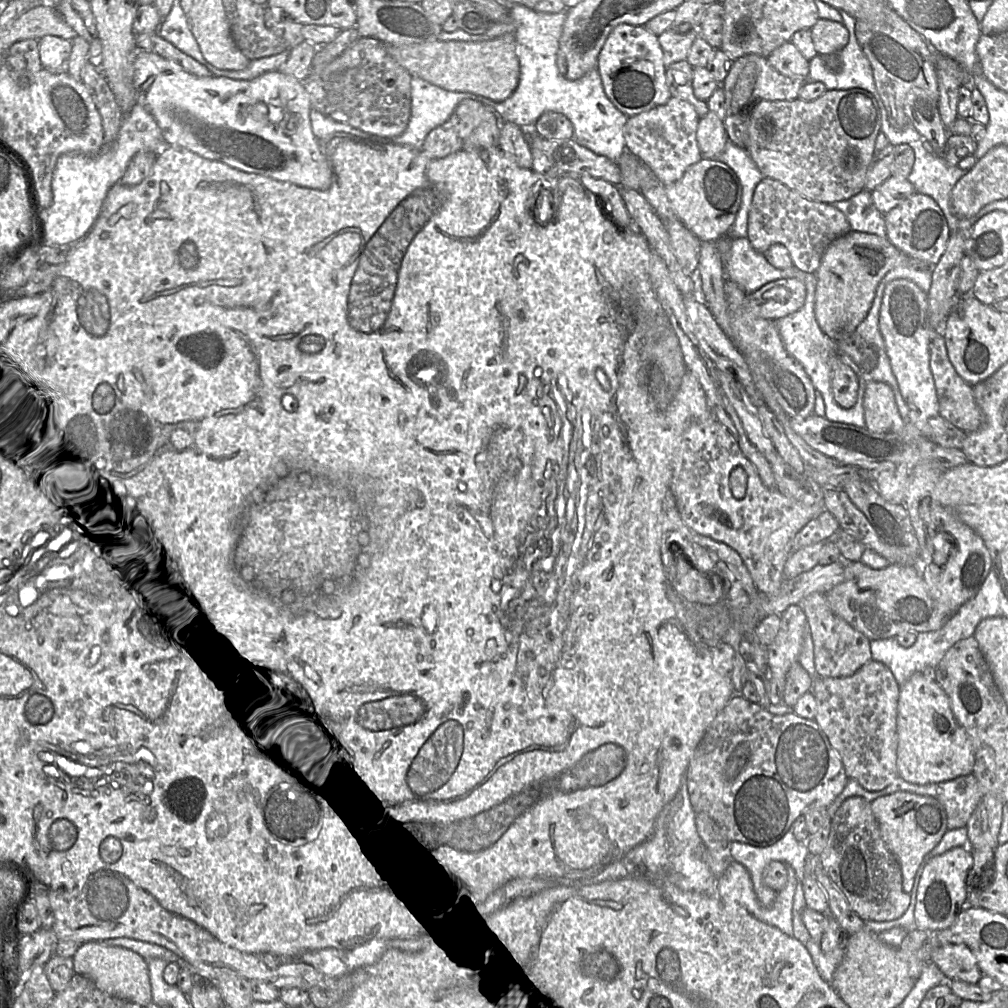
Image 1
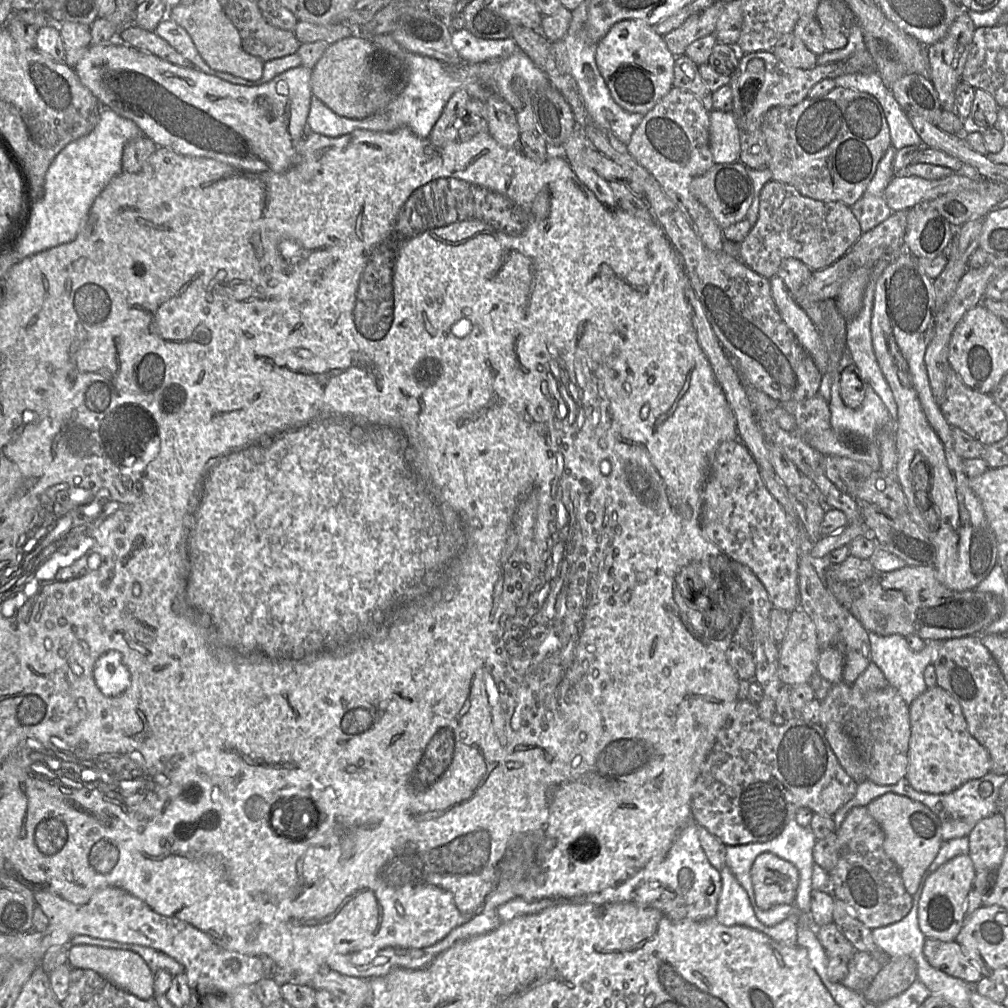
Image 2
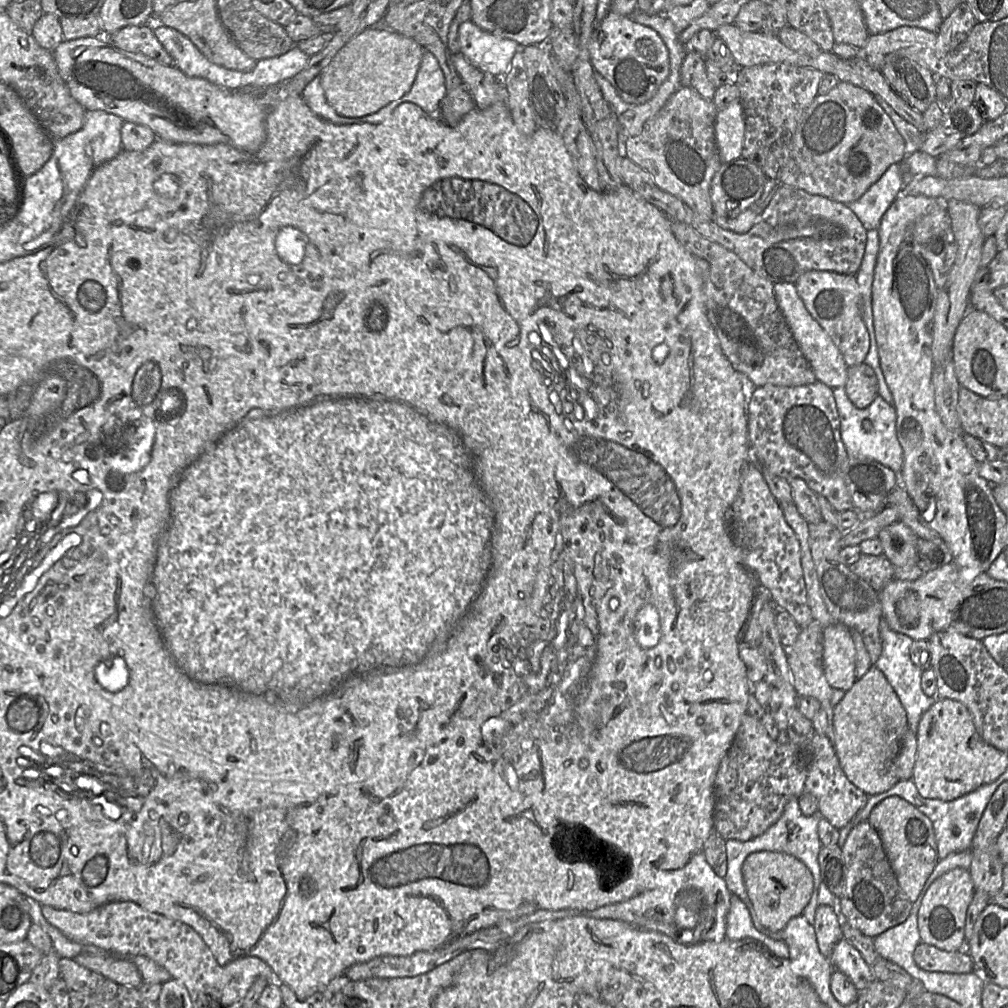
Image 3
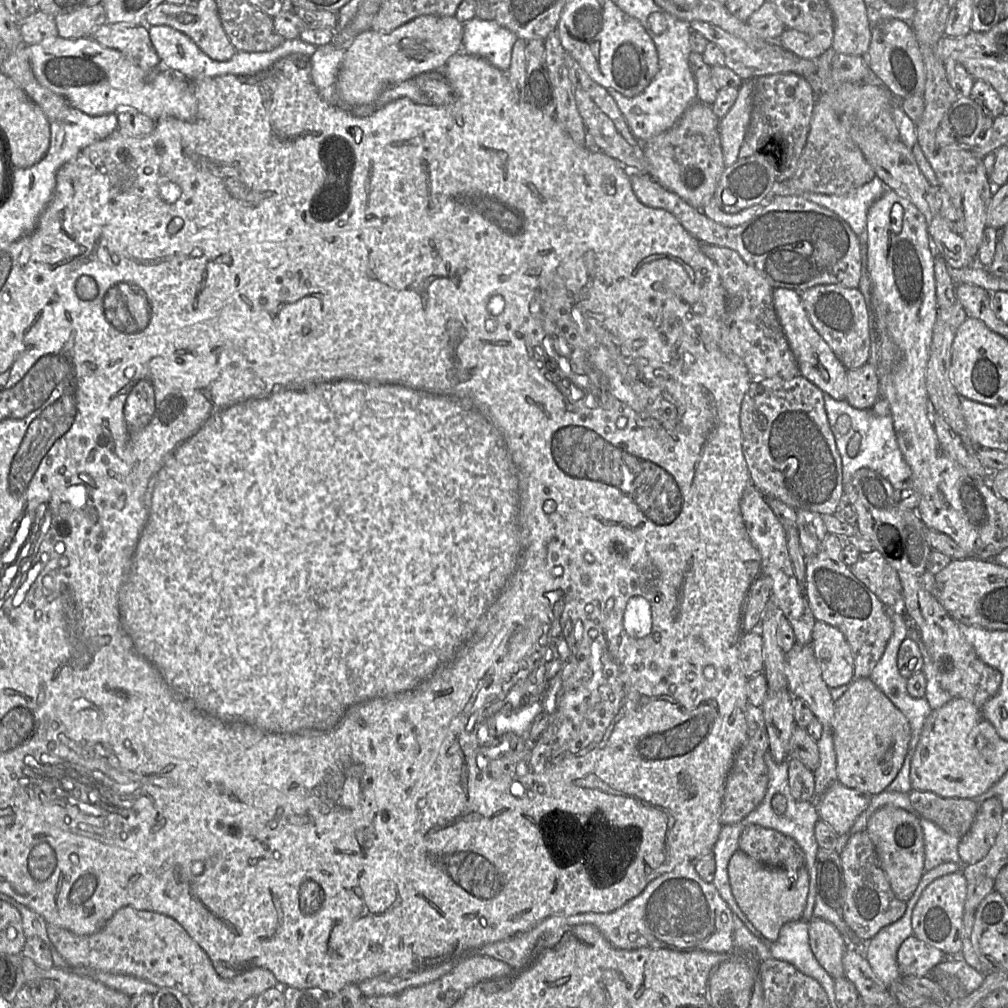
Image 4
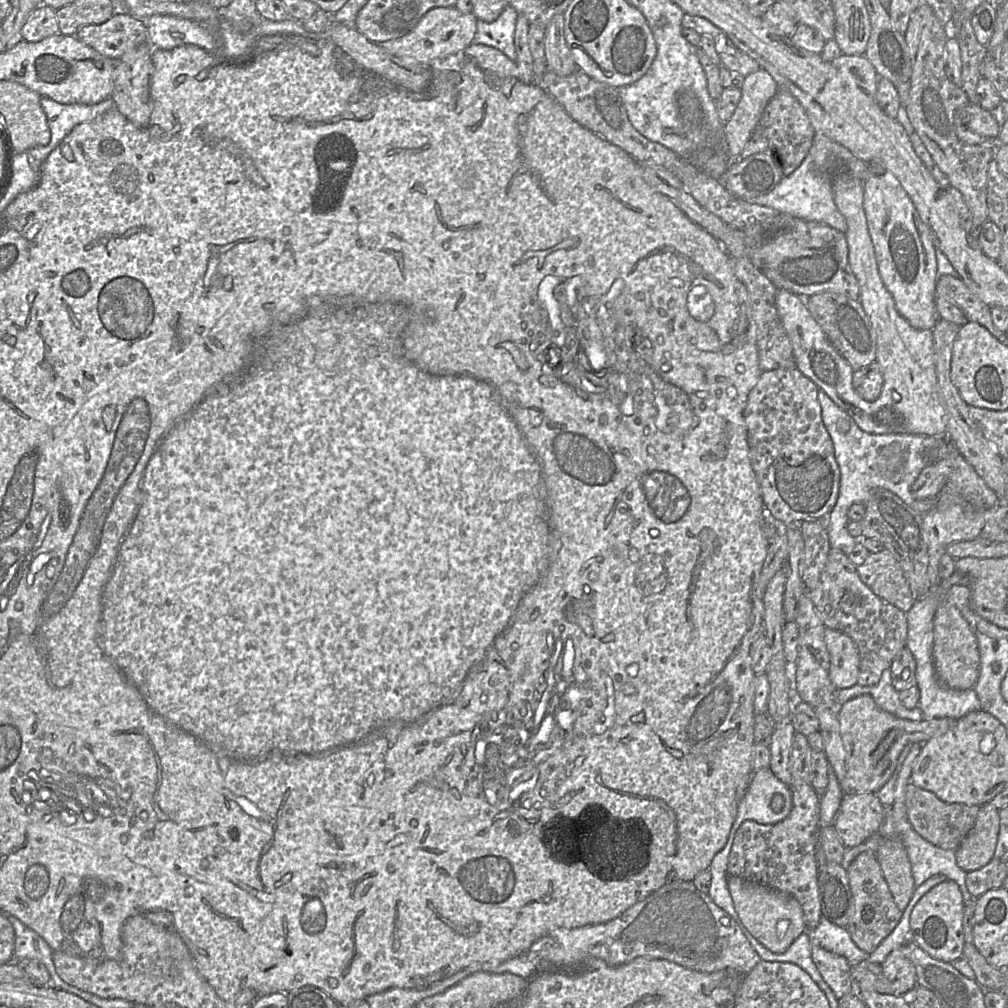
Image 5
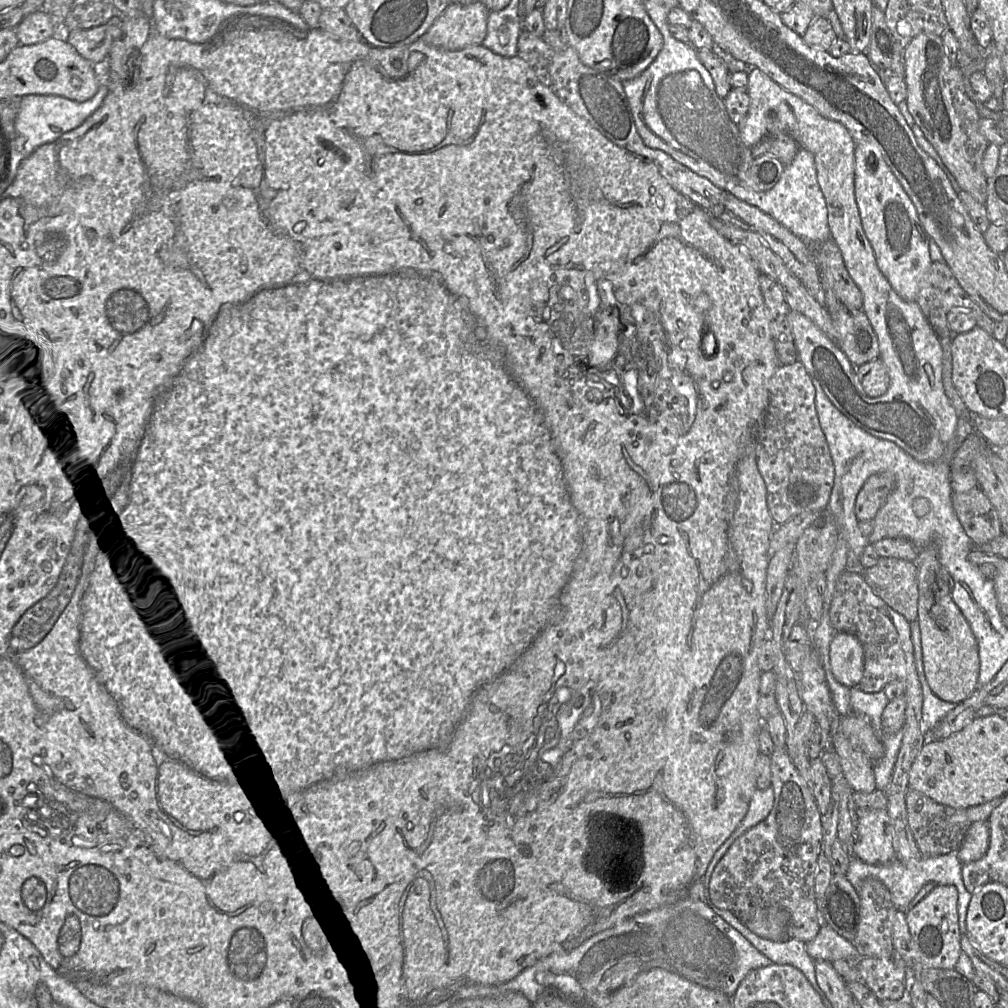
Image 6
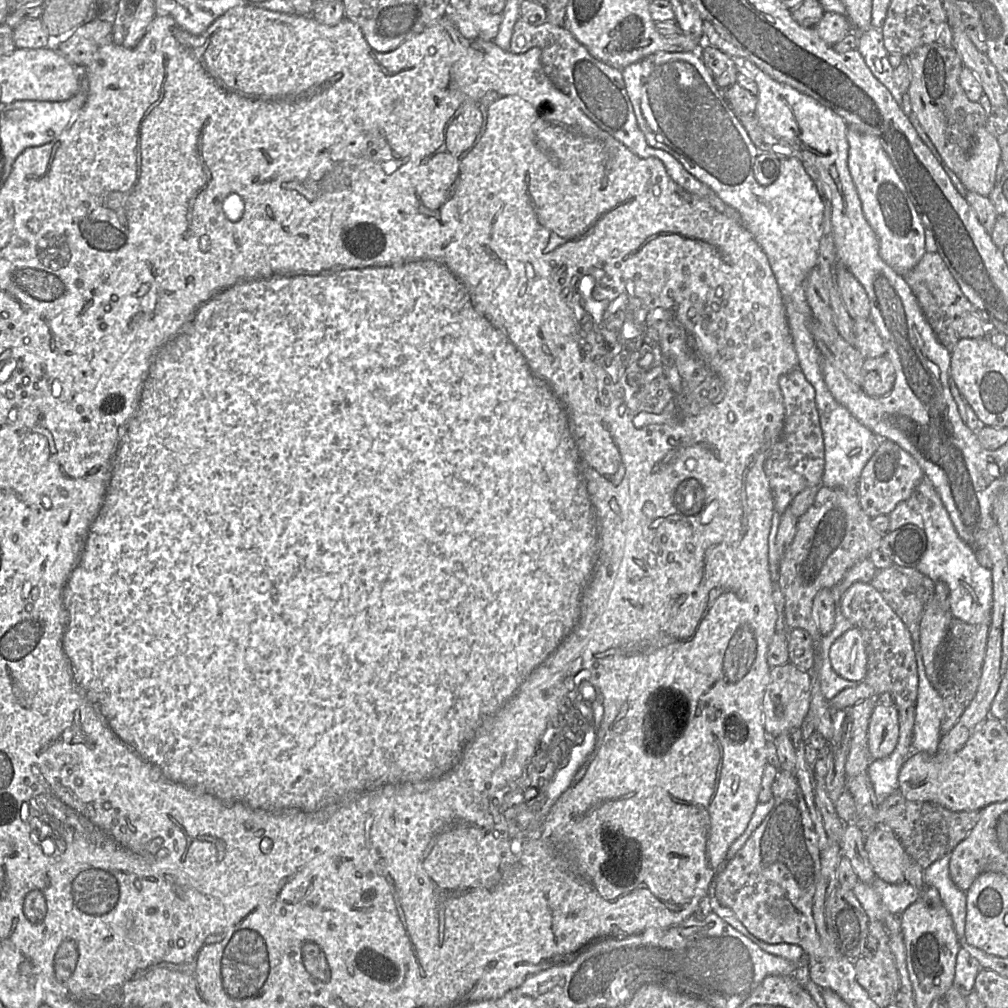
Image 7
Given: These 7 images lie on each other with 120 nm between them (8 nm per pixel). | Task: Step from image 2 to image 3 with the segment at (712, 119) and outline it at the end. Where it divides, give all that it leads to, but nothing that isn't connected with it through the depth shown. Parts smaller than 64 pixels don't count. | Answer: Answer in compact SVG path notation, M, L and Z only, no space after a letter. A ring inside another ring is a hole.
M738 100L717 111L714 131L721 162L728 163L740 158L745 122L742 105Z

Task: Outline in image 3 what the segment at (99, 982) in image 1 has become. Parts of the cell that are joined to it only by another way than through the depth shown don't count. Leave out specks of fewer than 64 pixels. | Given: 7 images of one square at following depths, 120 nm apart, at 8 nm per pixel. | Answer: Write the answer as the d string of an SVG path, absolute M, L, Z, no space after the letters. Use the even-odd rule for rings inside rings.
M81 953L73 961L121 985L138 989L143 983L137 966L128 958Z

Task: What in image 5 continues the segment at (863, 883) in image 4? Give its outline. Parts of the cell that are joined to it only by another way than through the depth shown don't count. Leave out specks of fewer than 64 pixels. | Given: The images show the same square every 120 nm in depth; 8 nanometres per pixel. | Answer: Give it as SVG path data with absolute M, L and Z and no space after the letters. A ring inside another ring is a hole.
M869 851L861 852L846 872L854 900L854 912L846 929L858 948L871 954L897 926L903 911L893 899L875 854Z

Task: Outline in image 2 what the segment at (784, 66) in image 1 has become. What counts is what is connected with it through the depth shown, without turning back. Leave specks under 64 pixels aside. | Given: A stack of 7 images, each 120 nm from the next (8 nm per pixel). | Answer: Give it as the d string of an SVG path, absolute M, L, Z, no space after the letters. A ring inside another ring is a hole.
M793 32L784 35L774 46L772 52L784 64L804 70L817 65L817 55L811 52L804 42Z

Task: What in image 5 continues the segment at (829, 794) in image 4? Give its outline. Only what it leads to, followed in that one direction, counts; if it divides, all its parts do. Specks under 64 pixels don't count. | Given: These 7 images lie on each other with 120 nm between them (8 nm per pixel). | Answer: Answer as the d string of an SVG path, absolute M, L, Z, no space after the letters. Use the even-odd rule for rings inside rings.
M845 793L832 826L846 848L855 847L878 832L886 810L875 793Z

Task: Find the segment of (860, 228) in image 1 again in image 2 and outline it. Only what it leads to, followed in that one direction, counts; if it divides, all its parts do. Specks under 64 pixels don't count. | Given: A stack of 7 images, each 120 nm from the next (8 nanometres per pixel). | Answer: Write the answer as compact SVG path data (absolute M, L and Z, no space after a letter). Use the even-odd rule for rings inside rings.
M864 194L850 206L859 222L862 233L865 233L885 221L892 213L882 196Z

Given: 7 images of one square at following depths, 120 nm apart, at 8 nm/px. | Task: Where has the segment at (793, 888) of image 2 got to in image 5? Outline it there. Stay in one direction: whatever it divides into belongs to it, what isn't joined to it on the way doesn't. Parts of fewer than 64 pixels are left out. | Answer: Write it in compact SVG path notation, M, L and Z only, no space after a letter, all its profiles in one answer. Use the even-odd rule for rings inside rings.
M737 876L727 877L734 909L749 933L773 953L784 952L805 931L803 910L792 895Z

